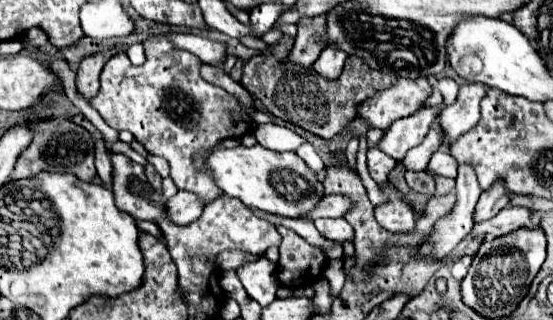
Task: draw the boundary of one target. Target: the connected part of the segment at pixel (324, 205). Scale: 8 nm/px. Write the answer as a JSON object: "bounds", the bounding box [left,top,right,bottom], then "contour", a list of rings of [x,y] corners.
{"bounds":[308,196,350,222],"contour":[[[324,196],[316,204],[316,210],[312,210],[312,214],[308,214],[308,220],[314,222],[316,218],[322,218],[322,216],[338,218],[338,216],[344,216],[348,212],[348,208],[350,208],[348,198],[342,198],[342,196]]]}

